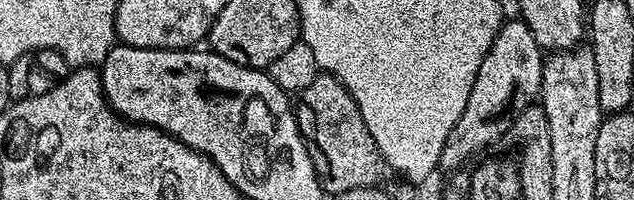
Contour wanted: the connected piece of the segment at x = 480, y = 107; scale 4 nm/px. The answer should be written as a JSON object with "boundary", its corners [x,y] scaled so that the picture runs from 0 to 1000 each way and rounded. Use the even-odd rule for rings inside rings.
{"boundary":[[[820,100],[792,105],[790,150],[774,220],[762,320],[756,320],[737,540],[730,540],[730,580],[724,580],[718,640],[711,640],[699,720],[699,760],[692,760],[689,825],[697,855],[726,850],[741,800],[770,755],[778,715],[803,655],[809,595],[823,550],[842,525],[853,460],[855,305],[853,225],[844,180],[838,180],[838,140],[831,140],[831,120]]]}

